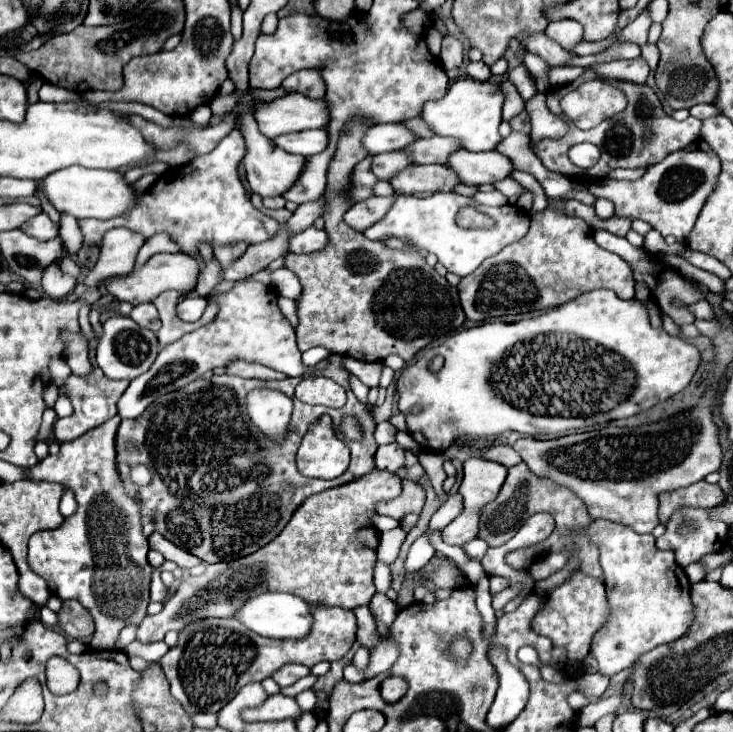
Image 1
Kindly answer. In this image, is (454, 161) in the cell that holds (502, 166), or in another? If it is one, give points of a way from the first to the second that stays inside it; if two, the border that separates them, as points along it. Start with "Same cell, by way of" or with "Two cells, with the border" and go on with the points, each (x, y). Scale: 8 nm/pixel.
Same cell, by way of (478, 159)

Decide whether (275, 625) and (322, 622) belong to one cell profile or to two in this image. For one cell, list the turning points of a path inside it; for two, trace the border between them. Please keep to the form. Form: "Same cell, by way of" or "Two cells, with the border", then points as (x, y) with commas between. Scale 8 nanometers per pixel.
Two cells, with the border (234, 618), (245, 625), (247, 629), (253, 631), (253, 633), (263, 637), (275, 639), (306, 637), (312, 625), (308, 602)

